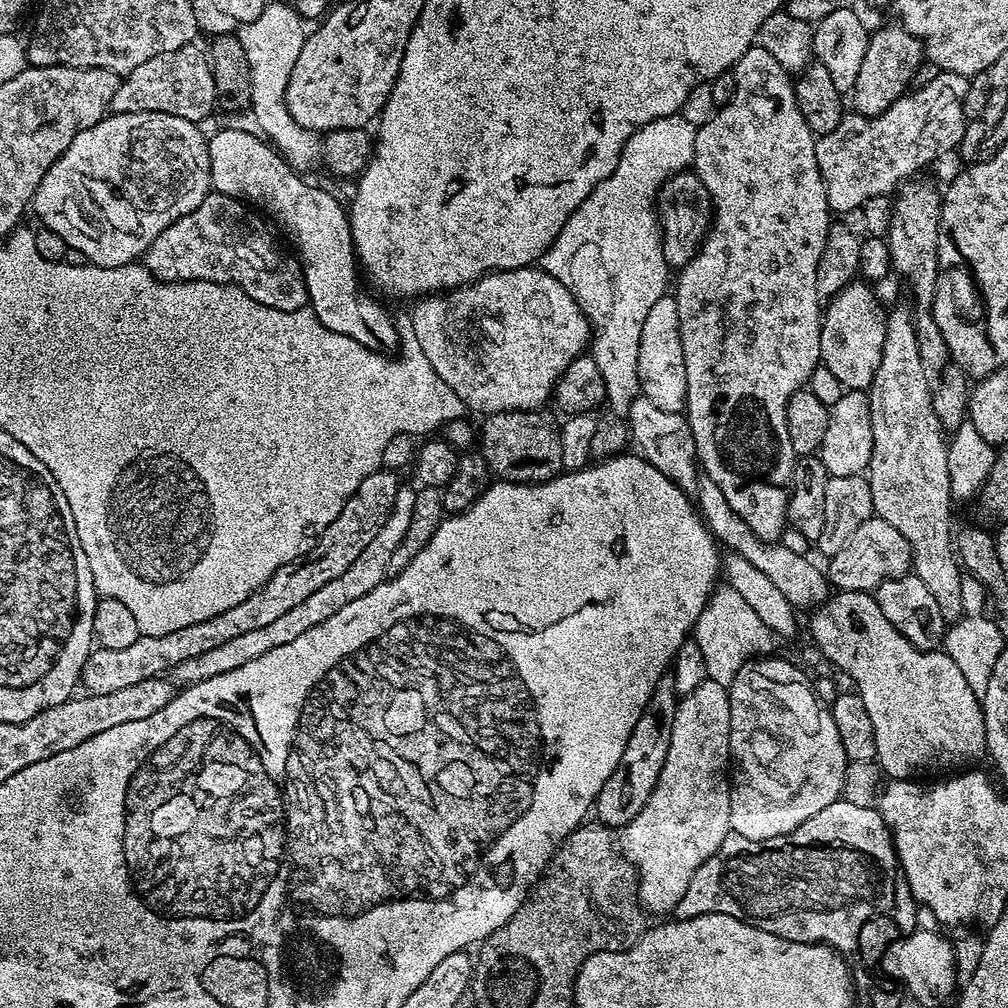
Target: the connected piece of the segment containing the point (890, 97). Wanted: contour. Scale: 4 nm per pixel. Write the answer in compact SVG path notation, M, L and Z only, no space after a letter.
M899 26L880 28L868 37L866 54L862 57L862 66L858 69L858 82L854 82L850 93L850 104L862 116L877 116L893 104L899 96L909 91L914 70L925 59L924 46L918 38L910 35Z

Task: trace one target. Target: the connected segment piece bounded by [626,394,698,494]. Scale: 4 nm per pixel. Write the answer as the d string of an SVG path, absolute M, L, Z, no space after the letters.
M641 394L637 396L636 401L630 406L626 421L628 435L634 446L636 443L635 451L638 455L646 462L650 462L650 466L662 470L662 474L666 474L666 478L674 481L682 491L689 494L695 493L696 481L698 479L698 461L696 458L696 447L694 446L694 434L690 430L690 422L688 421L687 415L683 411L662 410L661 407L654 406L653 402L648 401Z

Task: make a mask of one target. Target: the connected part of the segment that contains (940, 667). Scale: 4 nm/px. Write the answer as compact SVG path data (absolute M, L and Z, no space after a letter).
M837 591L812 614L808 624L811 643L831 667L833 664L841 668L856 683L854 691L862 698L862 706L866 706L866 714L870 714L870 726L874 726L875 762L885 777L911 780L919 777L919 772L932 772L935 768L944 774L955 764L971 765L968 763L985 751L982 700L970 690L957 663L944 650L924 651L912 645L882 614L875 595Z

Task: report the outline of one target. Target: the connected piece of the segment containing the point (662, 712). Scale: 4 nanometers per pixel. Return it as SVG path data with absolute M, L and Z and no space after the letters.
M665 674L656 683L650 702L635 723L618 766L596 796L594 812L597 812L597 819L605 827L624 827L637 816L638 811L642 810L642 806L649 800L658 774L661 773L662 762L666 760L677 703L678 695L673 684L673 675Z

